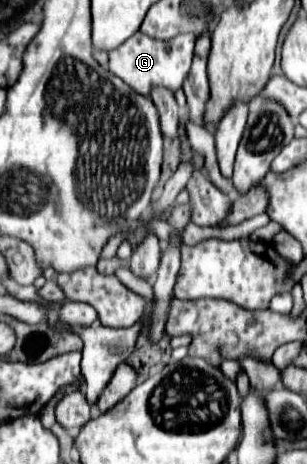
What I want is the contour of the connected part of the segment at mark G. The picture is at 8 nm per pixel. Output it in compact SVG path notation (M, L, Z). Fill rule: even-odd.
M137 31L131 39L127 39L117 49L109 51L109 71L123 79L135 93L151 97L151 89L165 87L169 91L181 89L193 59L195 47L195 33L181 33L169 41L153 39L141 31Z

